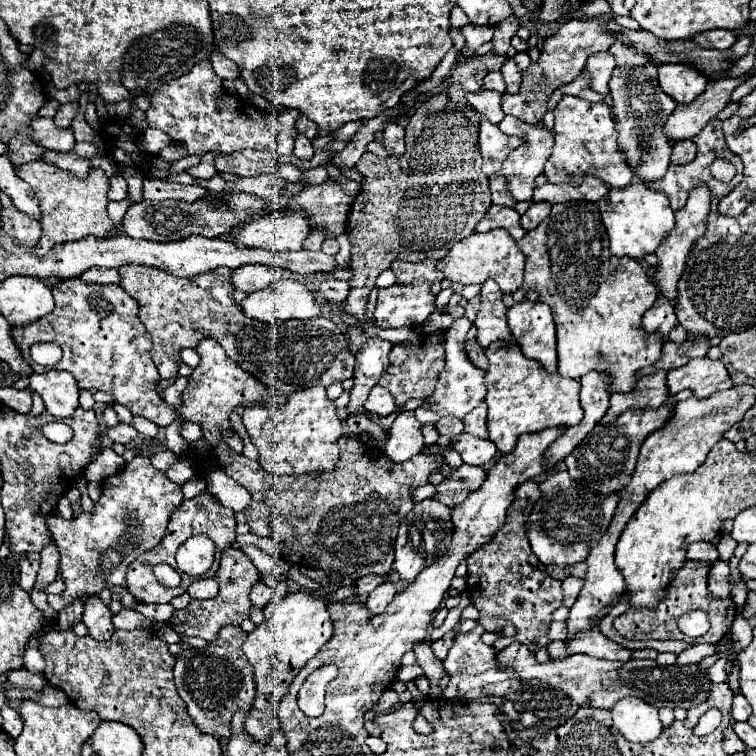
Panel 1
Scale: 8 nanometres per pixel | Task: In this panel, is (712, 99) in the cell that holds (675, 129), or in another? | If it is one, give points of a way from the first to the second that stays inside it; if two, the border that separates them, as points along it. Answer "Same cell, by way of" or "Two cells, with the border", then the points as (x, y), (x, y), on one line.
Same cell, by way of (693, 114)

